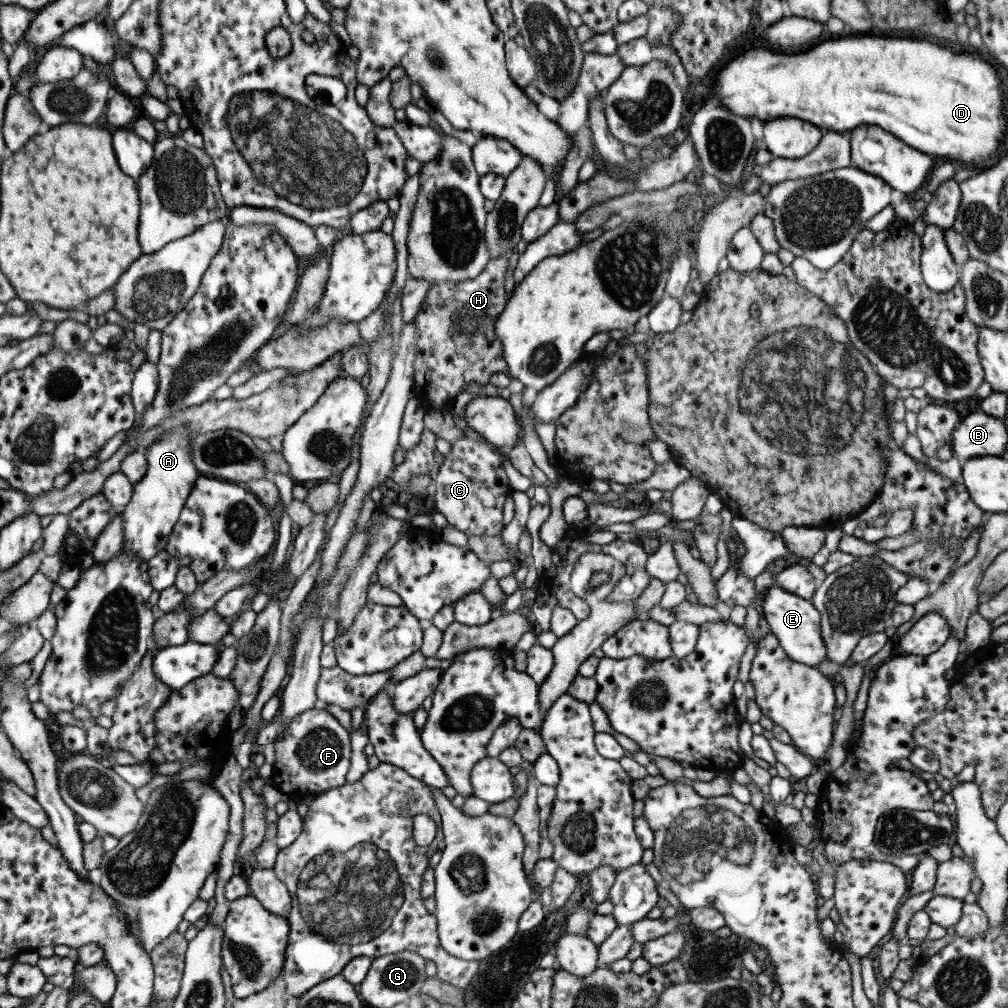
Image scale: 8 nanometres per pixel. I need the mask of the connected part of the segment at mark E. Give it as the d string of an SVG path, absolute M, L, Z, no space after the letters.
M778 587L766 590L761 600L761 612L768 624L770 633L778 640L779 646L791 661L816 668L827 659L825 645L819 630L819 611L810 601L798 598Z

